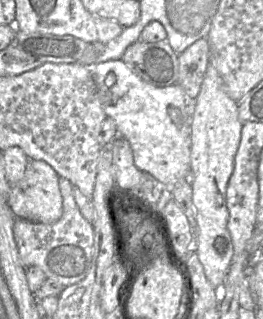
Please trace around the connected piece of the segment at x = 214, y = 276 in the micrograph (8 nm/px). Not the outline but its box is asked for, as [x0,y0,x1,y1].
[191,62,243,285]

